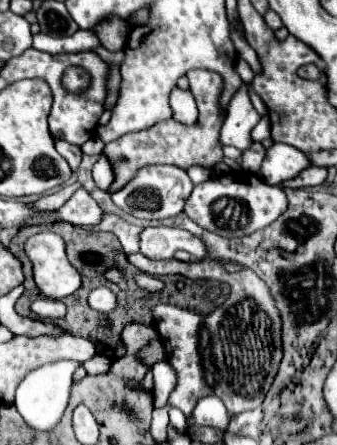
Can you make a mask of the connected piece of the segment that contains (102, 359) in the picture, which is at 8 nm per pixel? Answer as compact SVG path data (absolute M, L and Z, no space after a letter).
M96 353L93 358L83 362L81 367L85 368L88 375L100 375L106 373L112 360L104 354Z

